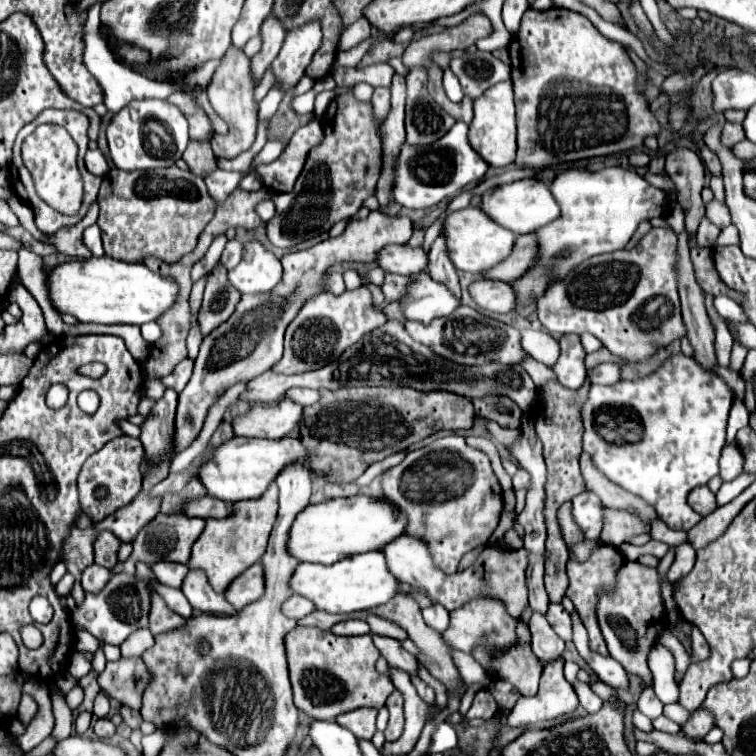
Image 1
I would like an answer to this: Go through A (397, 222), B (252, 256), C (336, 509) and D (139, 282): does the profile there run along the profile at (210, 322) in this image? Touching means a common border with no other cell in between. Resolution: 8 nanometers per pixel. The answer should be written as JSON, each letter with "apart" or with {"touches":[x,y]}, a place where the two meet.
{"A":{"touches":[227,319]},"B":{"touches":[232,284]},"C":"apart","D":"apart"}

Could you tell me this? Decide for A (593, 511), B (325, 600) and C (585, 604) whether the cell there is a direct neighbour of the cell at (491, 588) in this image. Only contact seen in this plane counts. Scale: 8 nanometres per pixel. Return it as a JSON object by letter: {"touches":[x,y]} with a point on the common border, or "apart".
{"A":"apart","B":{"touches":[387,567]},"C":"apart"}

